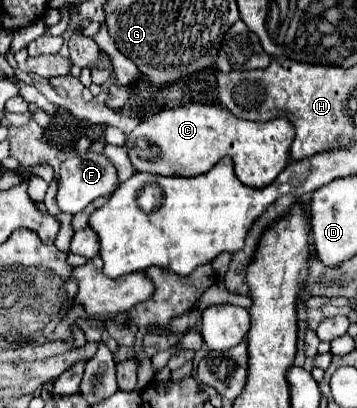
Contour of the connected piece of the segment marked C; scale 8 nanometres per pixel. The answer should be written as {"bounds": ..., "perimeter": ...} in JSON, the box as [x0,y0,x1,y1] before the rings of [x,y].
{"bounds":[126,103,294,187],"perimeter":[[[190,103],[190,105],[184,105],[184,107],[176,107],[176,109],[164,109],[164,111],[156,113],[154,117],[148,117],[146,121],[142,121],[128,135],[126,149],[128,149],[130,161],[132,161],[136,171],[148,171],[148,173],[154,173],[154,175],[182,175],[182,177],[208,173],[216,165],[216,161],[230,155],[234,159],[236,177],[244,185],[266,187],[288,165],[288,153],[290,153],[292,141],[294,141],[294,127],[288,121],[288,117],[284,117],[284,115],[274,117],[266,123],[258,123],[258,121],[238,119],[236,115],[232,115],[228,109],[224,109],[220,105]]]}

